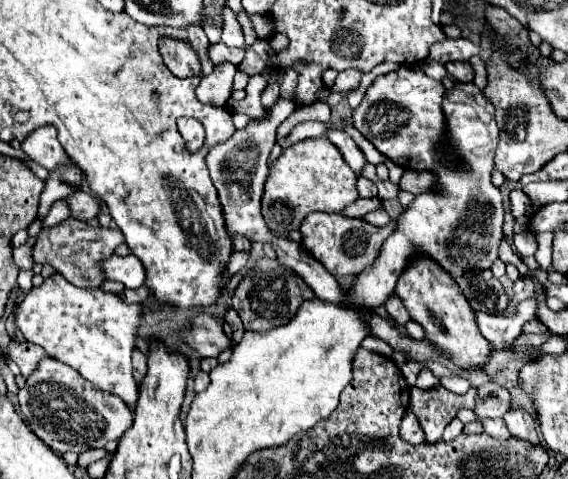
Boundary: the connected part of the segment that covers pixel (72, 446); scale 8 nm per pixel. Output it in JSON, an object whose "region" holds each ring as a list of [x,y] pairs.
{"region":[[[46,358],[40,368],[28,376],[26,386],[18,394],[20,410],[28,426],[56,454],[82,454],[92,448],[104,448],[110,440],[120,440],[132,426],[132,410],[118,396],[104,392],[82,378],[74,368]]]}

